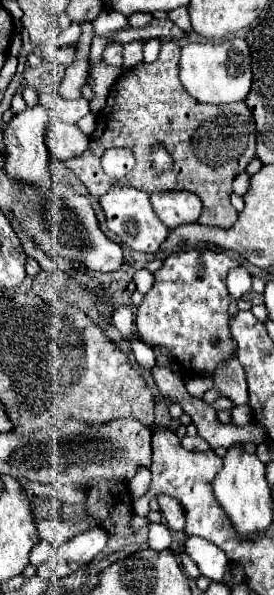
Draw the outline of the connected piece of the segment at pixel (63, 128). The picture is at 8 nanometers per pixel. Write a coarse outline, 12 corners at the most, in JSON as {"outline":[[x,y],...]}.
{"outline":[[51,120],[49,156],[69,160],[89,148],[77,124]]}

